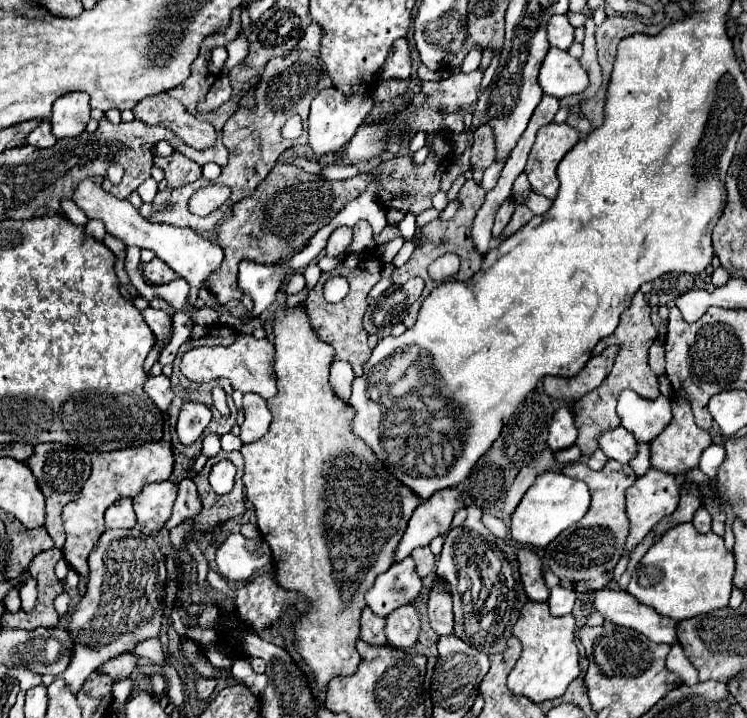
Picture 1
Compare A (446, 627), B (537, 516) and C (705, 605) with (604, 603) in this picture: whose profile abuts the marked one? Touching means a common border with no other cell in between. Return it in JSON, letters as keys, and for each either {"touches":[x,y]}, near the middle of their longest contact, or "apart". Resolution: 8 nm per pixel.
{"A":"apart","B":"apart","C":{"touches":[650,607]}}

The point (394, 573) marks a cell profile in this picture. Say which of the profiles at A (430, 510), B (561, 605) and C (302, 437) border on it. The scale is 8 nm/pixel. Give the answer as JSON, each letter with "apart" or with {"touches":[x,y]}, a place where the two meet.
{"A":{"touches":[402,560]},"B":"apart","C":{"touches":[373,583]}}

